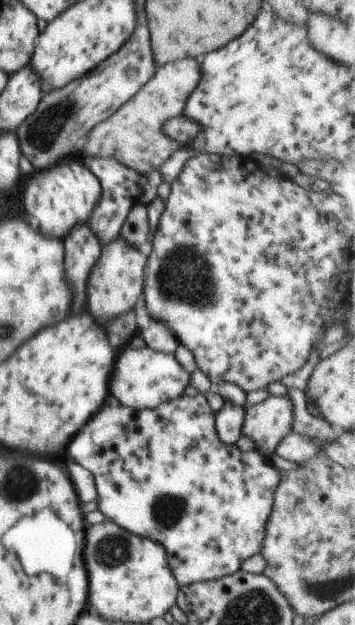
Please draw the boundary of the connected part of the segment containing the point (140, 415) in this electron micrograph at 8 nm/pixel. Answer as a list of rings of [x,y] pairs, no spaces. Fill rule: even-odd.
[[[198,392],[195,396],[182,395],[167,401],[162,405],[156,407],[156,409],[143,409],[136,410],[126,409],[122,405],[116,405],[116,407],[102,407],[82,429],[80,433],[72,439],[72,443],[68,445],[68,455],[80,463],[82,467],[85,467],[92,473],[94,479],[96,479],[96,489],[98,489],[98,510],[100,510],[108,520],[112,520],[116,525],[122,526],[122,529],[126,529],[131,534],[139,535],[140,537],[150,538],[152,541],[158,542],[165,549],[166,557],[170,569],[176,579],[179,587],[184,585],[189,586],[200,581],[212,581],[212,579],[220,579],[220,577],[226,577],[226,575],[232,575],[236,571],[240,570],[242,563],[246,559],[250,559],[252,555],[261,553],[262,541],[264,541],[264,535],[266,535],[266,523],[270,517],[272,511],[274,490],[278,487],[280,479],[282,479],[282,471],[273,467],[270,457],[262,455],[256,449],[248,451],[248,453],[242,453],[238,449],[237,445],[226,445],[220,441],[218,432],[215,425],[215,413],[208,405],[205,393]],[[118,439],[120,439],[120,463],[122,463],[122,469],[118,469]]]

